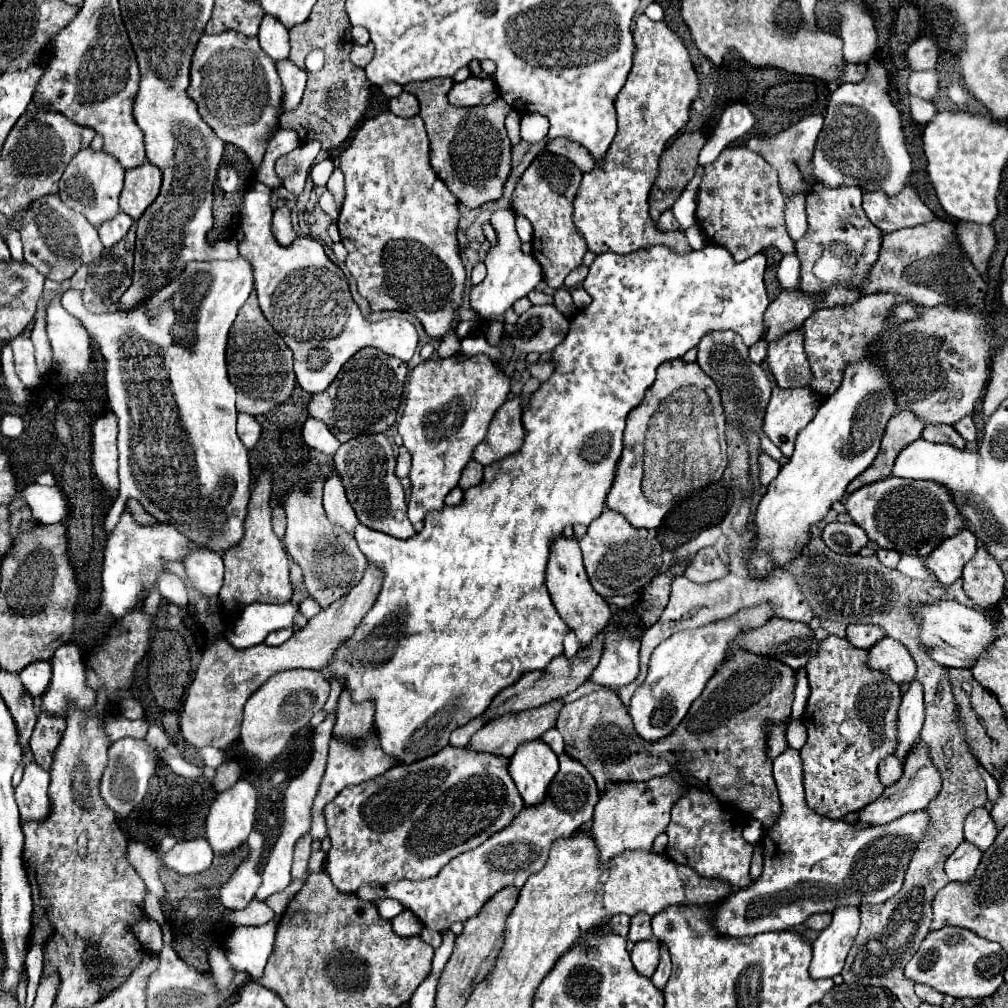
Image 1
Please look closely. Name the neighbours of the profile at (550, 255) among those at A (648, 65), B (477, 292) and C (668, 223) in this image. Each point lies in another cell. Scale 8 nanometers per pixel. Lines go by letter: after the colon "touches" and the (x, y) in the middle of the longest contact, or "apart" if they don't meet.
A: touches (572, 213)
B: touches (539, 265)
C: apart

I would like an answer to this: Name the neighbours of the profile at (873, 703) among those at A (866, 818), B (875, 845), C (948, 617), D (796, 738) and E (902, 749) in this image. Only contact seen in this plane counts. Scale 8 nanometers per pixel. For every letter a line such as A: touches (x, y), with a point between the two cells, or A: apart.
A: touches (873, 800)
B: touches (804, 794)
C: apart
D: touches (806, 733)
E: touches (896, 725)

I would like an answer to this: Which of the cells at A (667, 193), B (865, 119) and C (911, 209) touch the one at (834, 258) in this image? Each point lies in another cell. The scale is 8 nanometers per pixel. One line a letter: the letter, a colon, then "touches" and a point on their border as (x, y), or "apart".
A: apart
B: touches (839, 186)
C: touches (868, 217)

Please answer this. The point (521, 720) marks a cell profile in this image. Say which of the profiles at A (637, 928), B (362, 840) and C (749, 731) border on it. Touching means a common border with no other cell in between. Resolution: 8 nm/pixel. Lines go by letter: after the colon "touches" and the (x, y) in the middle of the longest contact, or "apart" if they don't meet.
A: apart
B: touches (487, 751)
C: touches (557, 716)

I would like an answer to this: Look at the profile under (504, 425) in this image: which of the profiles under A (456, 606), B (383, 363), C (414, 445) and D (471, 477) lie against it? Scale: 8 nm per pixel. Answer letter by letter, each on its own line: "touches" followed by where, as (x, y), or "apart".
A: touches (518, 449)
B: apart
C: touches (488, 427)
D: touches (479, 462)

